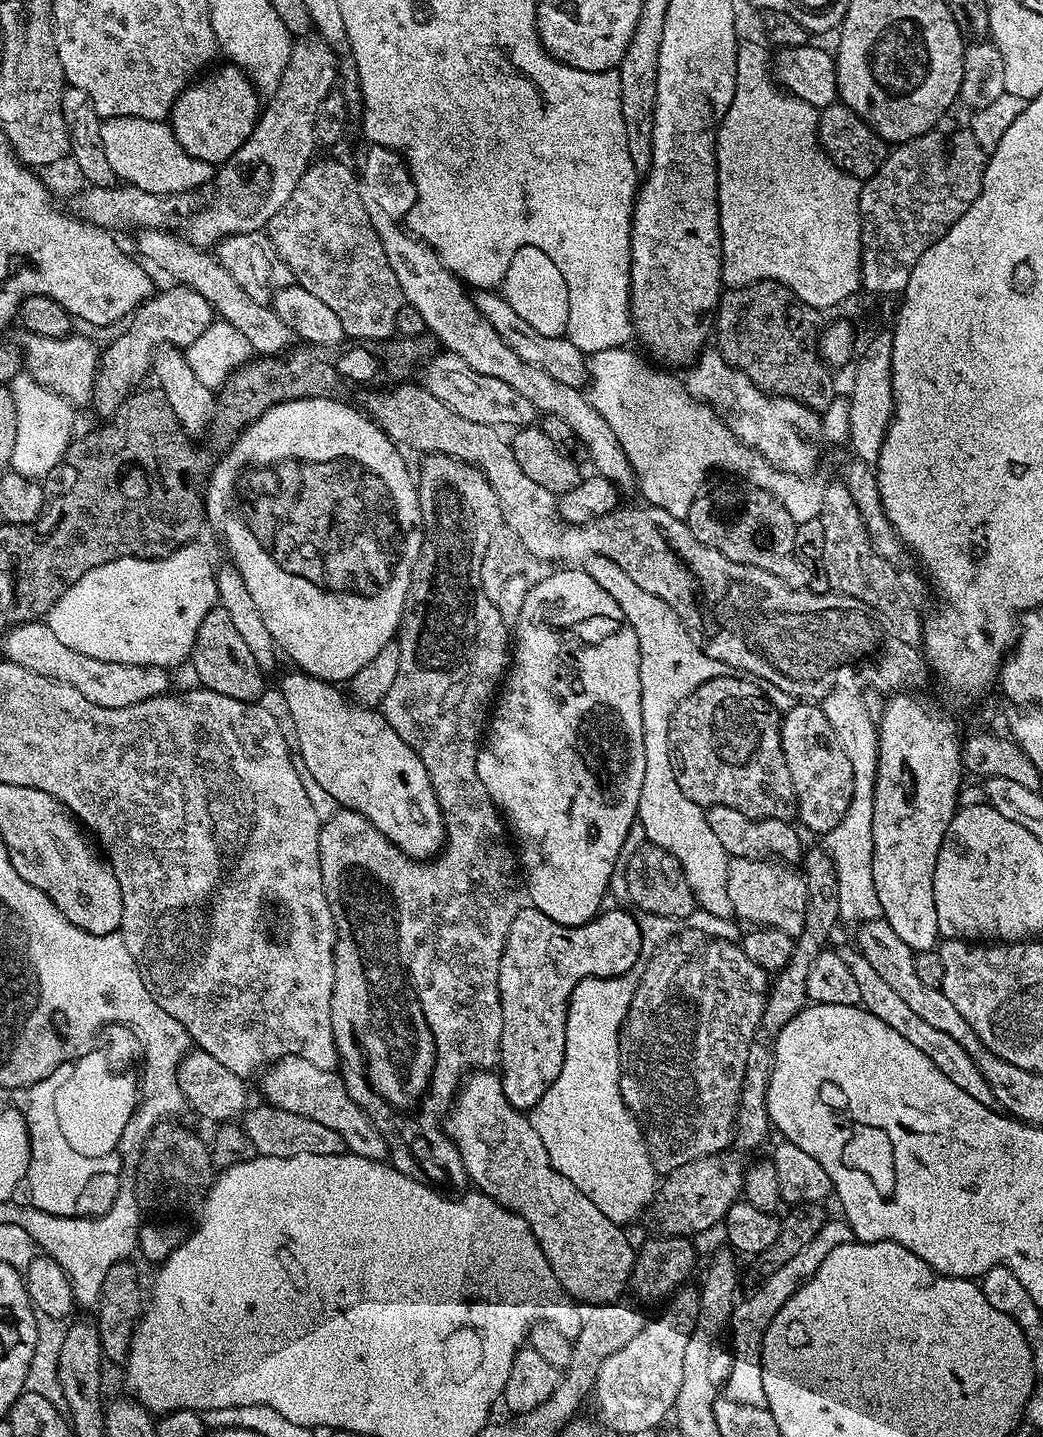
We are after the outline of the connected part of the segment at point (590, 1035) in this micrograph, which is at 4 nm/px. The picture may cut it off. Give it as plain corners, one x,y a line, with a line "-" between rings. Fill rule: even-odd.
631,975
623,976
591,976
574,990
568,999
566,1014
566,1054
562,1062
562,1070
558,1078
542,1094
542,1098
530,1109
530,1119
534,1130
538,1130
538,1138
542,1138
542,1146
546,1146
546,1154
550,1154
553,1168
570,1178
610,1222
621,1226
628,1223
653,1203
658,1191
658,1173
650,1162
650,1154
646,1150
644,1132
640,1123
632,1117
624,1105
620,1093
620,1029
630,1010
632,995
636,989
636,980

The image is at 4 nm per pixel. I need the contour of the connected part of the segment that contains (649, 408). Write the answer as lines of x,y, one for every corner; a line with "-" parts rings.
625,346
594,352
587,357
590,383
586,388
586,397
594,410
602,414
610,430
614,430
614,438
618,438
622,450
626,450
626,458
630,458
630,466
636,475
636,488
648,499
645,501
651,507
666,510
666,514
670,514
675,520
684,520
690,506
705,487
704,479
717,468
720,472
745,476
749,485
766,490
775,500
782,502
786,510
790,510
790,518
796,524
820,519
824,490
819,483
816,485
812,478
792,476
788,472
779,472
773,468
751,448
747,448
724,425
715,410
694,399
679,379
675,380
664,372
655,372
654,369
648,368
649,361
639,351
636,353
631,352
632,350
631,347

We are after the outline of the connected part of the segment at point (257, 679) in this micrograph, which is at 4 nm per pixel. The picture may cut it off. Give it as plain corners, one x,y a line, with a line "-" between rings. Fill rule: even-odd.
215,607
202,618
198,634
194,638
190,665
196,671
199,687
208,688
214,694
226,694
226,698
238,698
253,702
261,699
264,692
265,673
254,662
245,640
238,634
237,628
230,622
230,617
222,607

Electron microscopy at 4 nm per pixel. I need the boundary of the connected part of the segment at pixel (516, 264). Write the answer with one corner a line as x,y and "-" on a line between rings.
522,246
510,258
510,266
506,266
502,295
510,302
510,310
522,318
531,329
543,336
564,336
566,333
566,318
570,314
570,298
566,294
566,281
558,271
558,266
546,258
538,246

